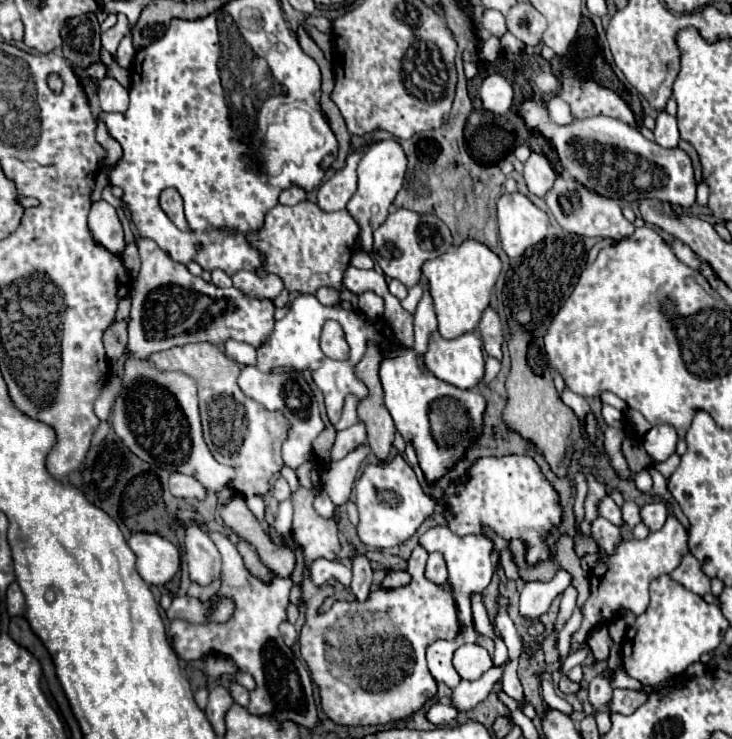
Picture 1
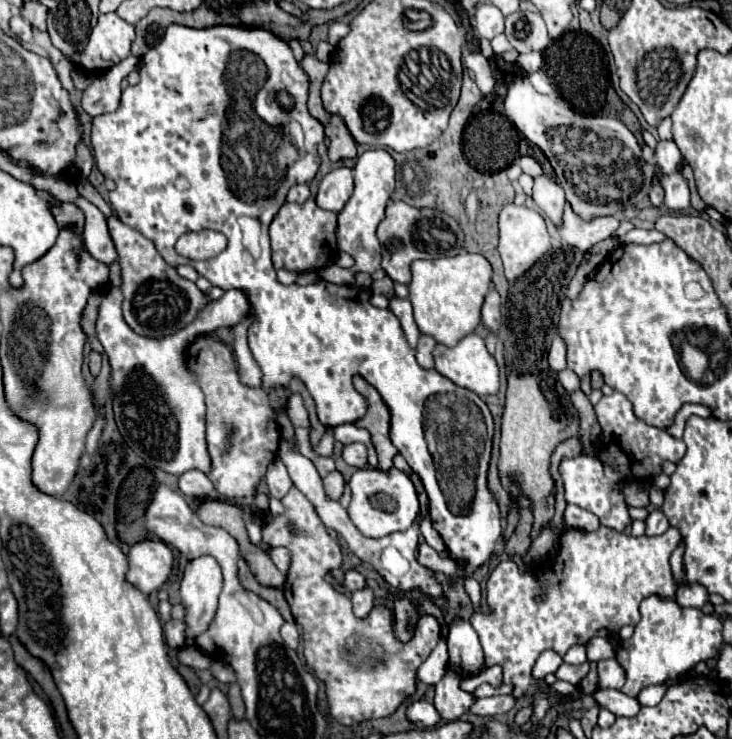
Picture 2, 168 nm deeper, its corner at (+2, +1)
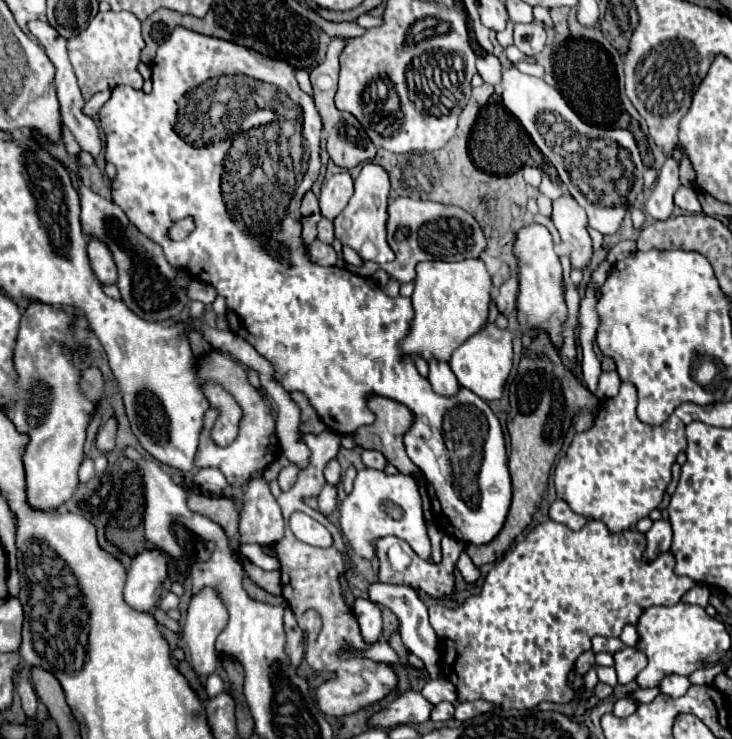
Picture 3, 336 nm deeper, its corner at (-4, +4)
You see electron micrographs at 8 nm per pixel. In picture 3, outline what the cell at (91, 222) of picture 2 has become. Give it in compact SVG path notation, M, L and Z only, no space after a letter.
M89 236L87 252L89 252L91 268L93 268L95 276L97 276L97 280L103 282L103 284L113 284L113 282L117 282L115 260L113 260L111 250L107 248L107 244L103 244L101 240L95 240L95 236Z

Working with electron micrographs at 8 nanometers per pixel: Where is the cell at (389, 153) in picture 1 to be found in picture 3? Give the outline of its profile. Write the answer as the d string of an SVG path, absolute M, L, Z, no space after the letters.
M365 162L357 180L355 180L355 192L347 204L347 208L333 220L333 228L335 228L335 238L357 250L361 248L361 244L365 240L371 240L377 246L377 256L373 262L383 264L383 262L391 262L395 258L393 250L389 248L387 240L385 240L385 224L387 224L387 198L389 198L389 190L391 190L391 178L387 174L387 170L375 162Z

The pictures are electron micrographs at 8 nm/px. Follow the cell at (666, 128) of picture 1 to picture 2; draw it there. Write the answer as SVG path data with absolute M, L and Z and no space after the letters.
M659 141L655 157L657 157L657 165L659 165L661 173L671 175L677 171L677 163L681 159L681 153L679 153L675 141Z

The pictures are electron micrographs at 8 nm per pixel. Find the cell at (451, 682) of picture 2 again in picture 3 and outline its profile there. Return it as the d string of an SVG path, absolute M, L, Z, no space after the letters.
M439 702L431 712L431 720L447 722L447 720L453 720L453 714L455 714L455 706L451 702Z

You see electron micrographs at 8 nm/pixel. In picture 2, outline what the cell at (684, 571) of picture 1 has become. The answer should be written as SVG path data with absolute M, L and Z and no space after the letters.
M689 583L687 587L679 585L677 589L677 599L675 599L681 607L697 607L701 609L707 601L709 601L709 593L705 591L705 587L701 587L699 583Z

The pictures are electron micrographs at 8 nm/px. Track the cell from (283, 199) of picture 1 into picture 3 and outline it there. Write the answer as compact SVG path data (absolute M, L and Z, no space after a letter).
M309 190L305 196L303 196L303 202L301 202L301 214L307 216L311 212L319 212L319 200L317 196Z

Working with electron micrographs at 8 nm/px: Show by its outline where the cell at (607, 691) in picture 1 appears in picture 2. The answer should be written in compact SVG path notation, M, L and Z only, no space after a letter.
M603 659L597 663L599 689L621 689L625 683L625 671L617 659Z

